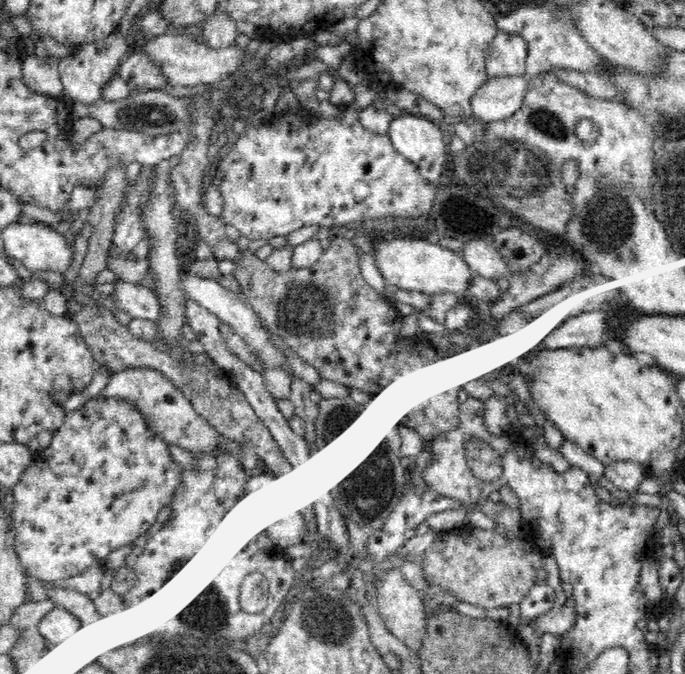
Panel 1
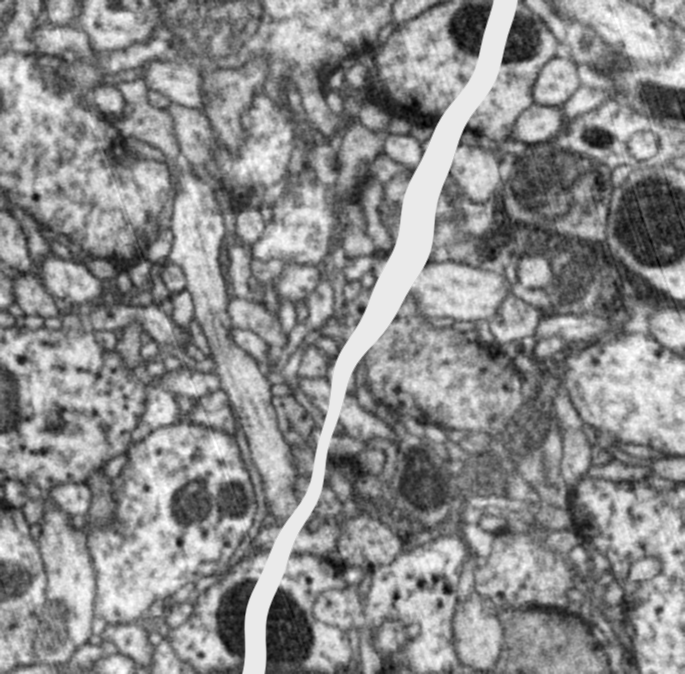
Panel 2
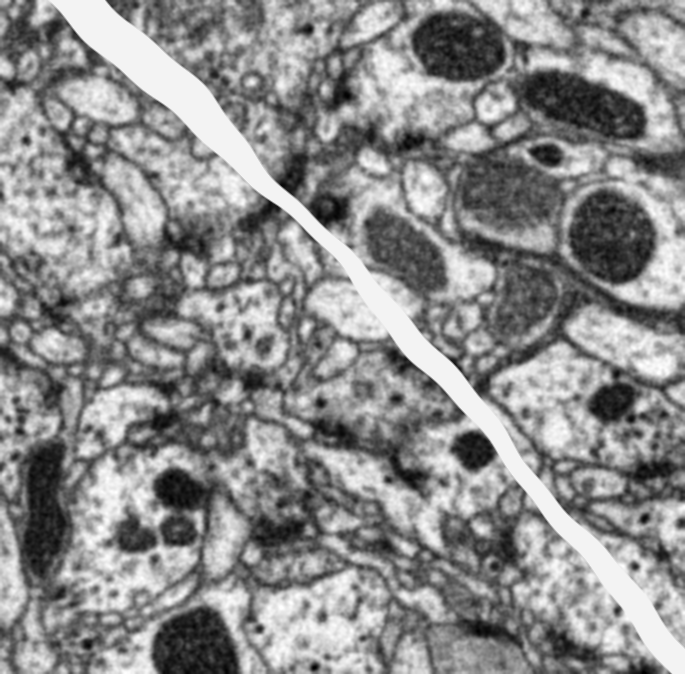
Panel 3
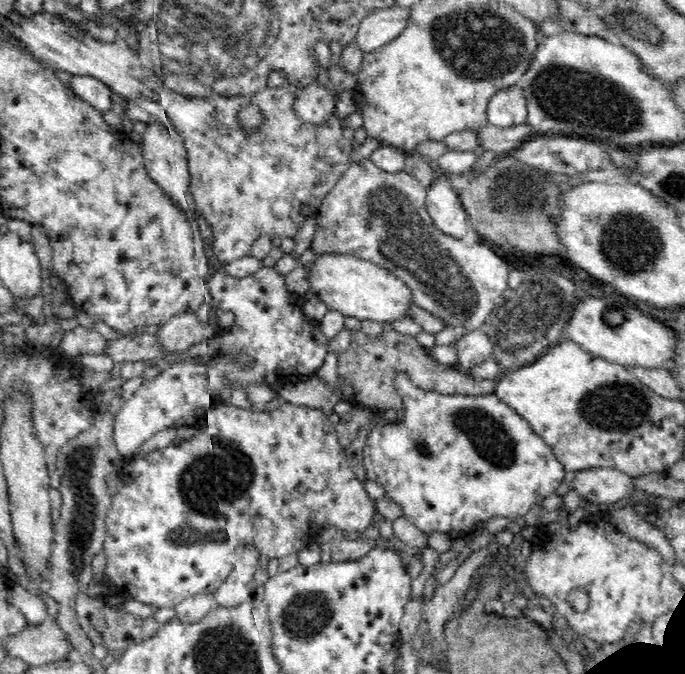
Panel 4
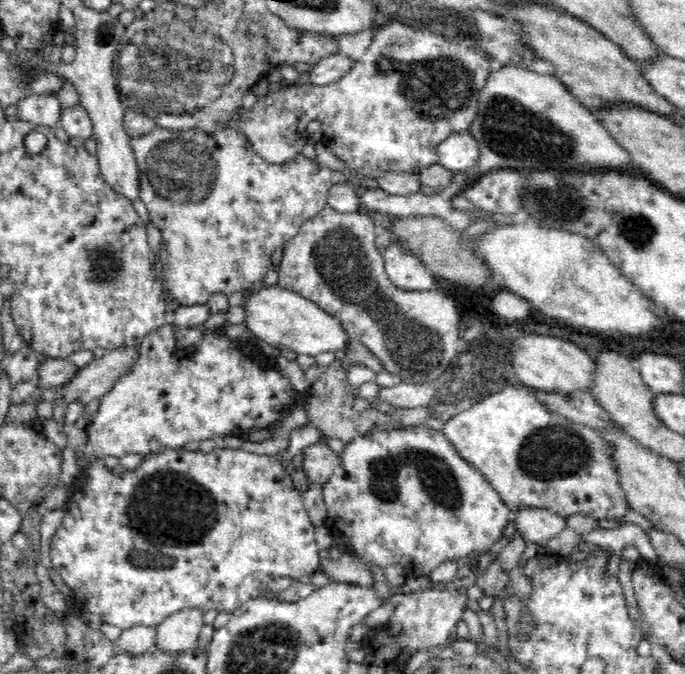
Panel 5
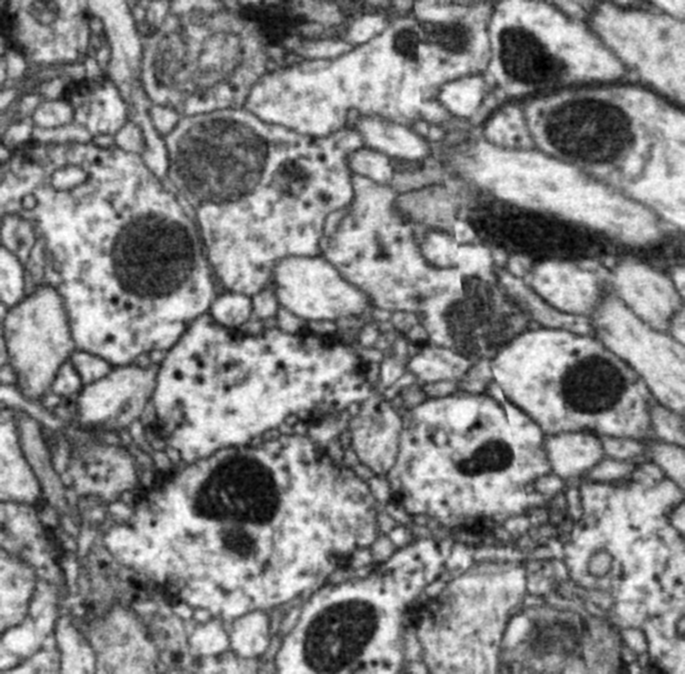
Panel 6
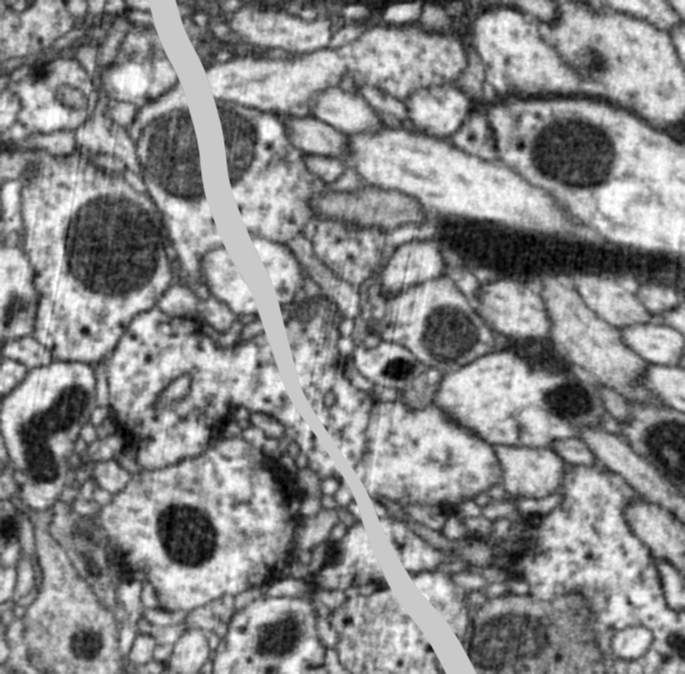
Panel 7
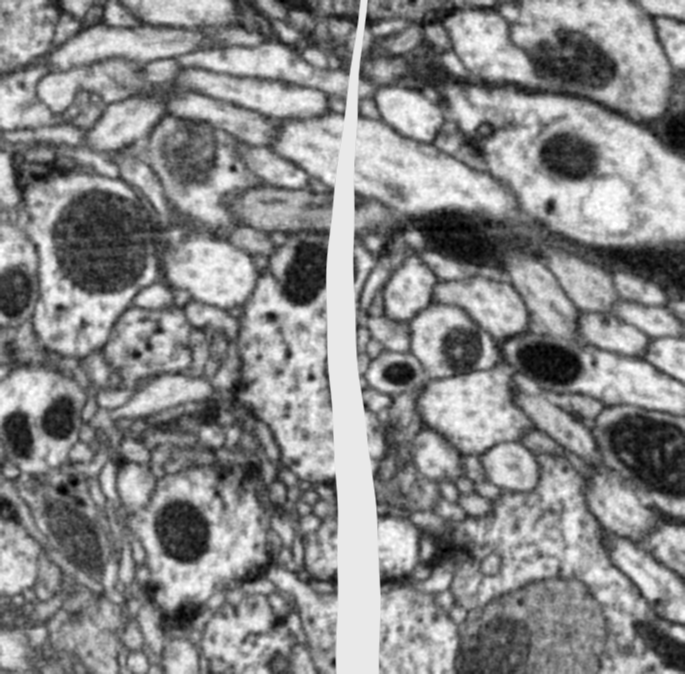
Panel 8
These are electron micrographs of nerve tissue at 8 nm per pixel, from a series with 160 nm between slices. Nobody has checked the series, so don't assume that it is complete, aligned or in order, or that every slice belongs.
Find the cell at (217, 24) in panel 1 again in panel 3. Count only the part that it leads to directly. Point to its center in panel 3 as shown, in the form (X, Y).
(169, 122)

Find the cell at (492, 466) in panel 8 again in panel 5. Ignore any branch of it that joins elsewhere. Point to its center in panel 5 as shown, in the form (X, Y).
(536, 526)

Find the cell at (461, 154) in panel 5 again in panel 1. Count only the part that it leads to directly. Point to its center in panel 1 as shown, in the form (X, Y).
(507, 55)

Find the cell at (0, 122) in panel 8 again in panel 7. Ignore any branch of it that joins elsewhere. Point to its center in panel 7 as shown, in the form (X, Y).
(41, 113)

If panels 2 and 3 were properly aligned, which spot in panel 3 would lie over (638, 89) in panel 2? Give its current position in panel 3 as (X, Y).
(594, 105)

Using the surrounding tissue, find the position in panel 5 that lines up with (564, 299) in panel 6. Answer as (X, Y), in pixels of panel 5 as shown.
(513, 364)

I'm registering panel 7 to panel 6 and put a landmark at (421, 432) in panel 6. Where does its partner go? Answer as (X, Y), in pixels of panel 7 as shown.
(391, 428)

